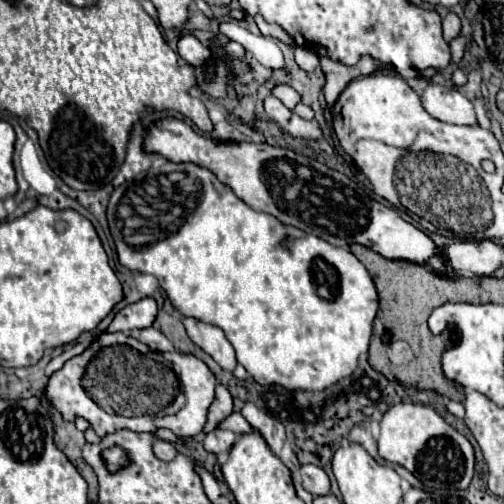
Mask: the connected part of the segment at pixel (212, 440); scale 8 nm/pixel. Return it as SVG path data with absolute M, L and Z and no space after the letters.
M216 428L216 430L206 434L204 448L208 452L212 452L212 454L222 454L222 452L228 452L234 442L236 442L236 434L234 432L224 430L224 428Z

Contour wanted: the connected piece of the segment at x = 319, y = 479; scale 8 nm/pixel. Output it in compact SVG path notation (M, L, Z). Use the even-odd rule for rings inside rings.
M314 464L302 466L300 474L302 474L304 488L312 496L326 496L326 494L330 494L330 478L320 466L314 466Z

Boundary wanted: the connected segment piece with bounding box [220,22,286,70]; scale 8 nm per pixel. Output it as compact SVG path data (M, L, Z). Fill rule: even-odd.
M222 22L220 32L226 34L230 40L244 46L246 52L250 52L262 66L270 70L286 70L284 68L284 54L278 48L278 44L266 36L256 36L250 30L234 24L234 22Z

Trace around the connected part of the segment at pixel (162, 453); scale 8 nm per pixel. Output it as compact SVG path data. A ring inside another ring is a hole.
M156 440L156 442L154 442L154 454L156 454L160 460L172 460L178 452L176 452L176 448L174 448L170 442Z

